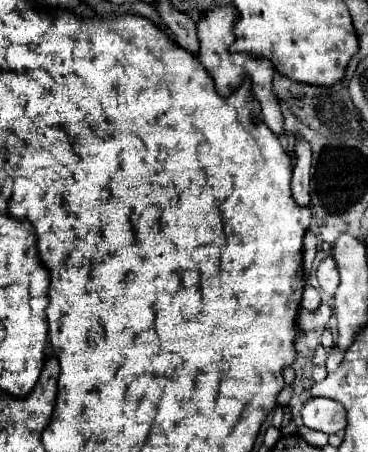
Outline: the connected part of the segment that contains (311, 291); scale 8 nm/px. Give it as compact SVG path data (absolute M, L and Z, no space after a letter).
M305 285L301 307L305 307L305 309L313 311L313 309L317 309L317 307L319 307L319 303L321 303L321 295L319 295L319 291L317 291L313 285Z

